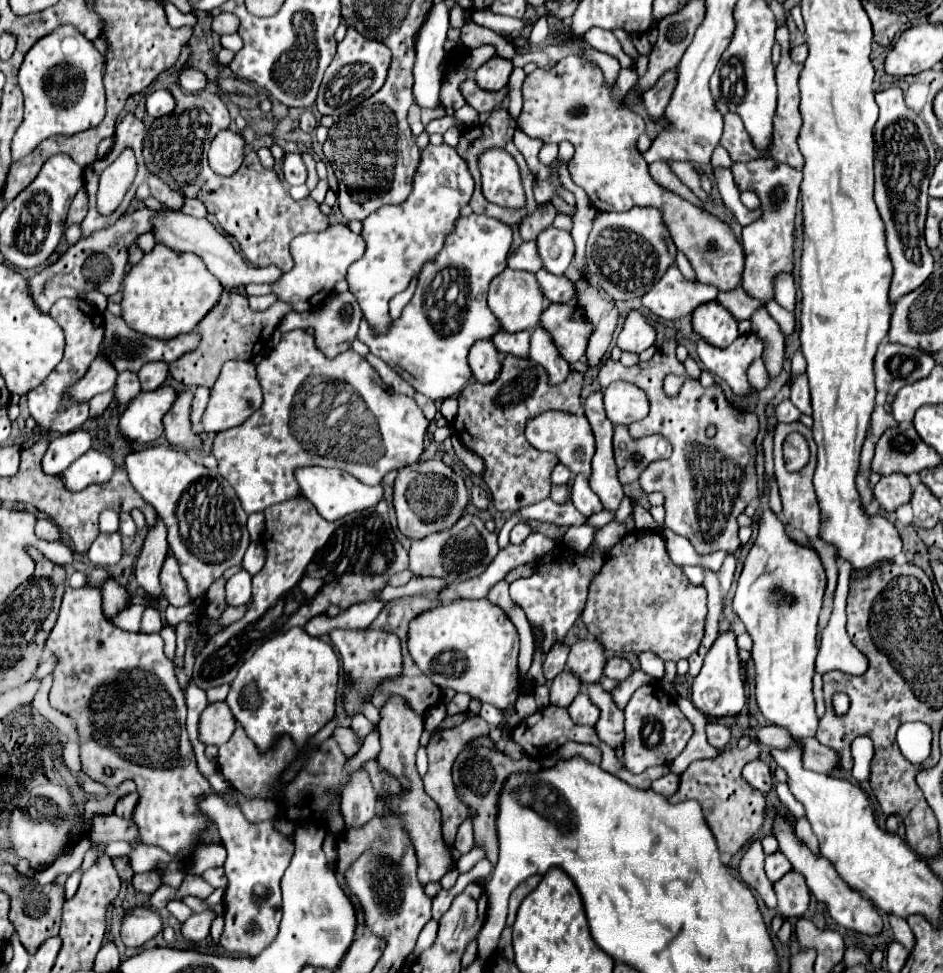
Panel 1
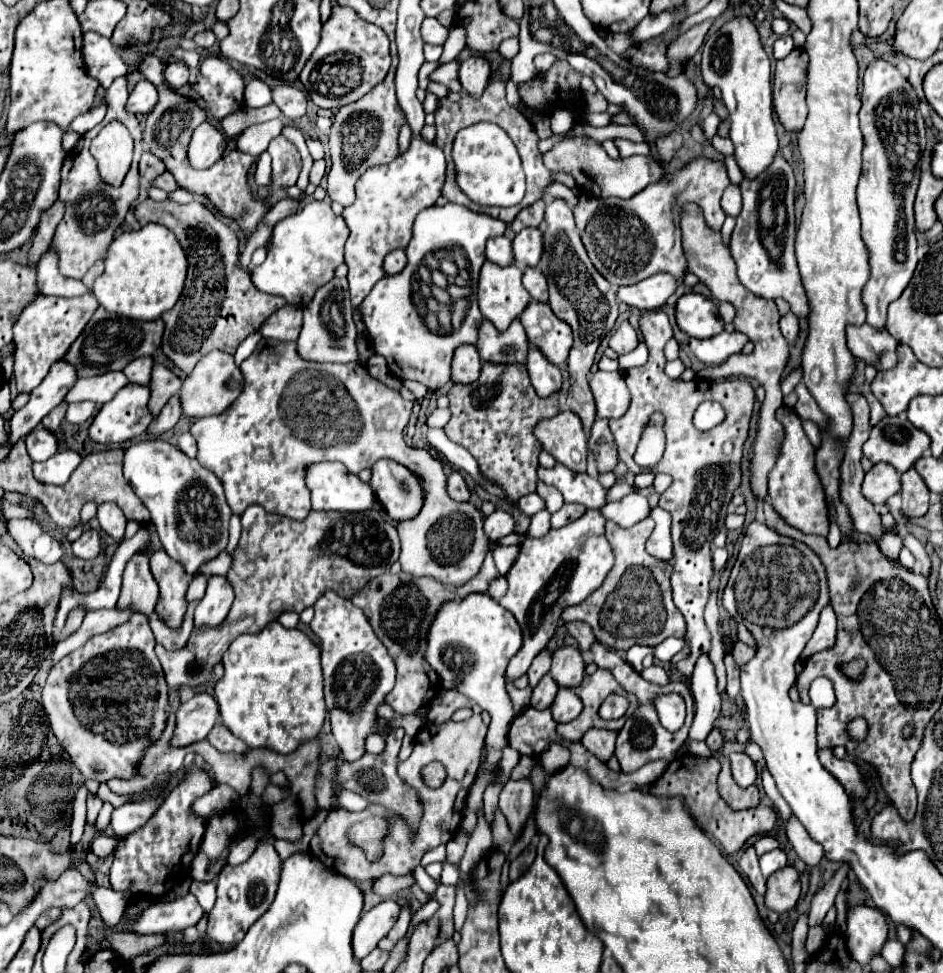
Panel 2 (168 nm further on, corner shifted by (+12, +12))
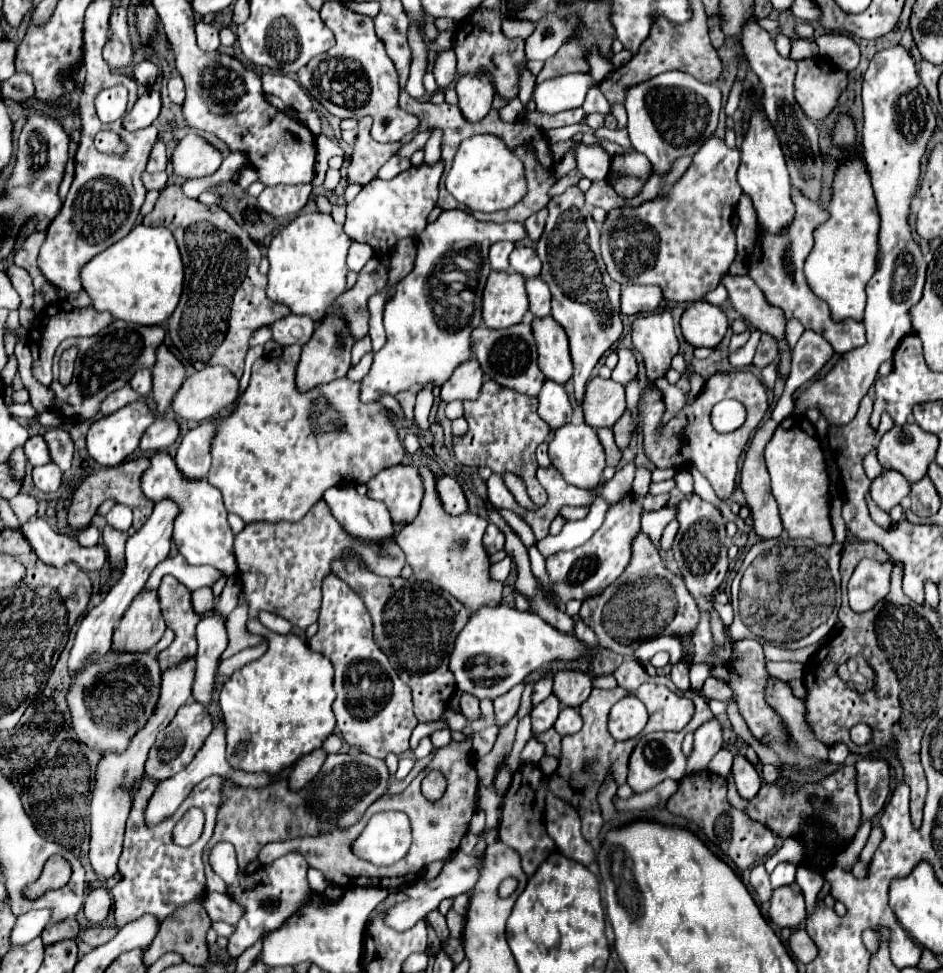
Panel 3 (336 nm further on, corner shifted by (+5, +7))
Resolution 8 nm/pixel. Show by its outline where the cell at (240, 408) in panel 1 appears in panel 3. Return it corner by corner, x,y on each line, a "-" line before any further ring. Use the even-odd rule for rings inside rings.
222,365
188,375
172,399
172,411
188,421
212,419
238,397
238,379

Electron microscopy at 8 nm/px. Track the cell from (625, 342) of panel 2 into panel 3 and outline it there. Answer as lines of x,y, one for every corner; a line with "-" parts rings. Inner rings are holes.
618,349
618,357
620,357
620,361
618,361
616,369
612,371
612,379
622,385
628,385
638,373
634,351
632,349

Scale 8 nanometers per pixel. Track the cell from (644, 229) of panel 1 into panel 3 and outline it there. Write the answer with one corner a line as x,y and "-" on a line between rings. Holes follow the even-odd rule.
710,137
668,195
640,207
610,211
600,237
610,277
620,285
658,285
666,301
704,301
704,295
716,289
736,257
736,235
730,219
742,195
736,181
738,165
740,151
730,149
720,137

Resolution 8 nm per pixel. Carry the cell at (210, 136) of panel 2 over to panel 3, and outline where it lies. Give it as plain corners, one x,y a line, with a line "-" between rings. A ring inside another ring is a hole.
188,133
178,141
170,161
174,175
182,179
194,179
212,175
220,167
222,155
196,133

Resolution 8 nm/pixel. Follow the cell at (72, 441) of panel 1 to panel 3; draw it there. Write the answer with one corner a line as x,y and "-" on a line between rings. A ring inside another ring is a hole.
42,435
30,437
24,445
24,453
26,453
30,465
34,465
34,467
50,463
50,453
48,453
48,447
46,447
46,441
42,439

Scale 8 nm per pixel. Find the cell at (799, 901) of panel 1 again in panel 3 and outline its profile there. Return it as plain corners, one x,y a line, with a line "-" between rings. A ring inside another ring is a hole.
796,883
788,887
780,887
772,893
768,917
772,923
776,923
780,929
790,927
796,929
806,919
806,907
804,907
804,895

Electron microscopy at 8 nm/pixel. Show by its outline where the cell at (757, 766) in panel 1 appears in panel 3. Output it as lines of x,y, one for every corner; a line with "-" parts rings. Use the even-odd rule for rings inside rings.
736,755
736,759
734,759
732,777
734,777
734,785
736,785
742,799
752,799
762,785
762,779
760,779
758,771
742,755

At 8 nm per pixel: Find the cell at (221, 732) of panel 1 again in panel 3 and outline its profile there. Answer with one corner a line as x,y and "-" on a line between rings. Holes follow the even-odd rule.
200,703
182,705
178,709
174,721
170,721
170,725
156,735
156,741
150,747
150,753
146,759
146,775
156,781
162,781
162,779
168,779
170,775
176,775
178,771
186,769
188,763
198,753
198,749
202,747
202,743
206,741
206,735
210,735
212,725
214,723
212,723
210,713

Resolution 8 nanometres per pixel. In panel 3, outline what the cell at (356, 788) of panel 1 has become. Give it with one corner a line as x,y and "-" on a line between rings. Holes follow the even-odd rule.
334,575
322,581
322,609
318,633
308,645
312,651
330,659
334,667
334,715
344,741
360,747
372,757
384,759
388,753
404,753
418,719
412,711
412,691
398,677
388,657
372,639
372,619
358,593

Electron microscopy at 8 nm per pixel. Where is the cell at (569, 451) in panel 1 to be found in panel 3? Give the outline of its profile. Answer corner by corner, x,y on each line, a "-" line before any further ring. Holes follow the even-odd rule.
568,423
568,425
560,427
550,439
548,453
550,453
552,465
562,473
566,483
570,483
574,487
582,487
582,489
592,489
594,485
600,483
602,471
606,467
604,451
602,451
602,443
596,435
596,429
592,429
590,425
586,425
586,423
580,423
580,425

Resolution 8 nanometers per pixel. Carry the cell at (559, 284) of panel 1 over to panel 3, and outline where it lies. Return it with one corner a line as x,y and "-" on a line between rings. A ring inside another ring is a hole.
540,277
526,279
526,293
530,301
530,311
534,317
548,317
550,315
550,291

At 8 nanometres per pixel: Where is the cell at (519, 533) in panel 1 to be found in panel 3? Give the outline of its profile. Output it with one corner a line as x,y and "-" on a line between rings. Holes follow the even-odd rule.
492,523
488,525
486,535
484,535
484,549
486,549
488,555
504,549
504,535
502,535
502,531
500,531
498,527
494,527

